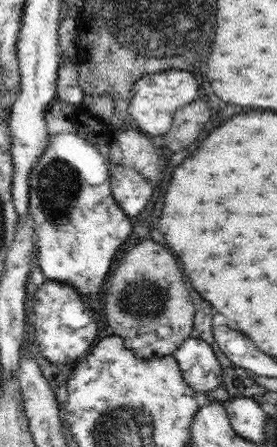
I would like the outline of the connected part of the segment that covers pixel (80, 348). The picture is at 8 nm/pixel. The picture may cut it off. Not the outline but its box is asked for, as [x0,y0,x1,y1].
[34,279,98,368]

